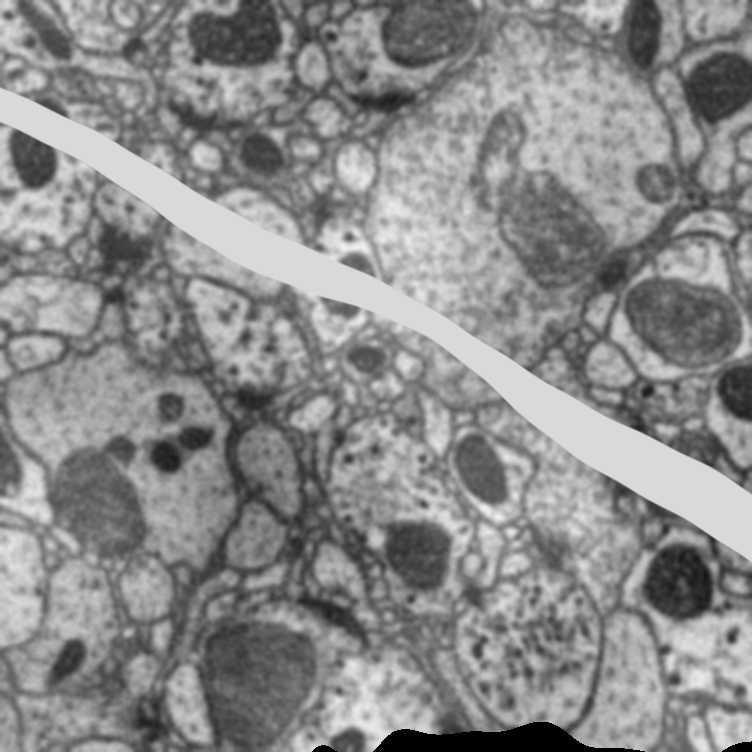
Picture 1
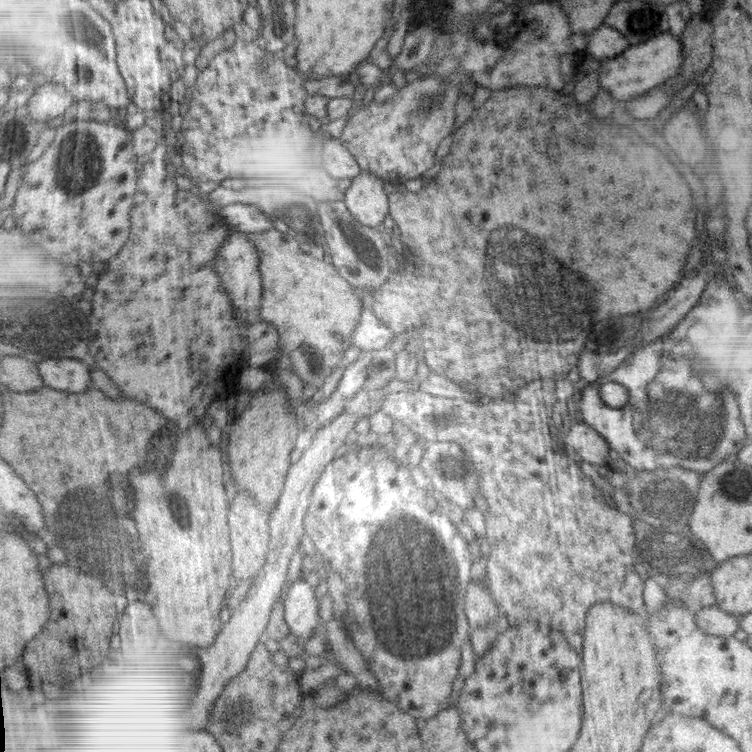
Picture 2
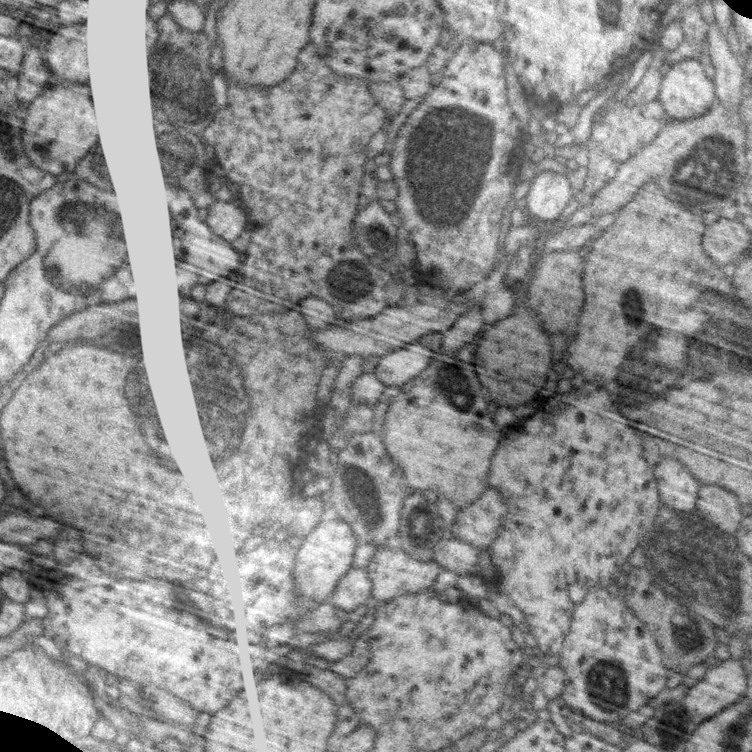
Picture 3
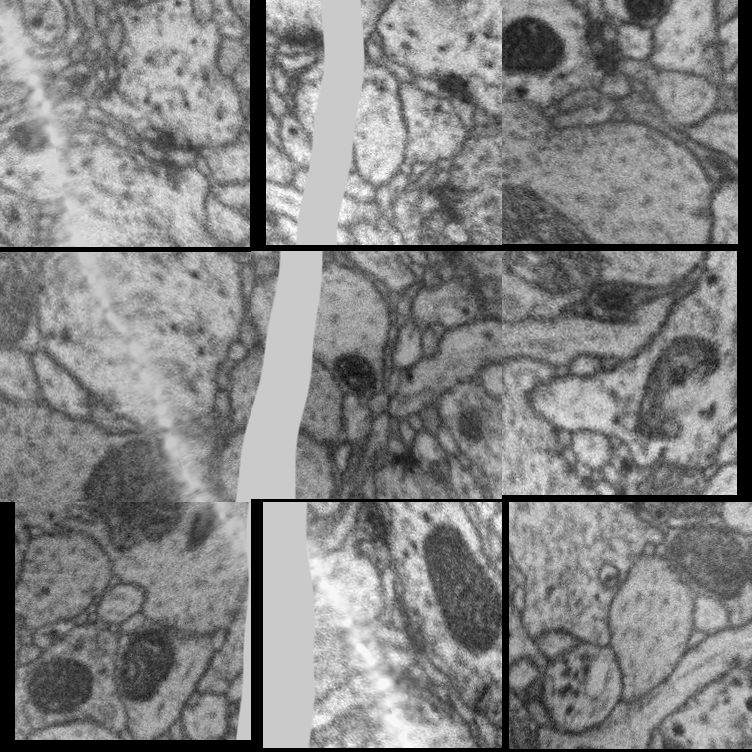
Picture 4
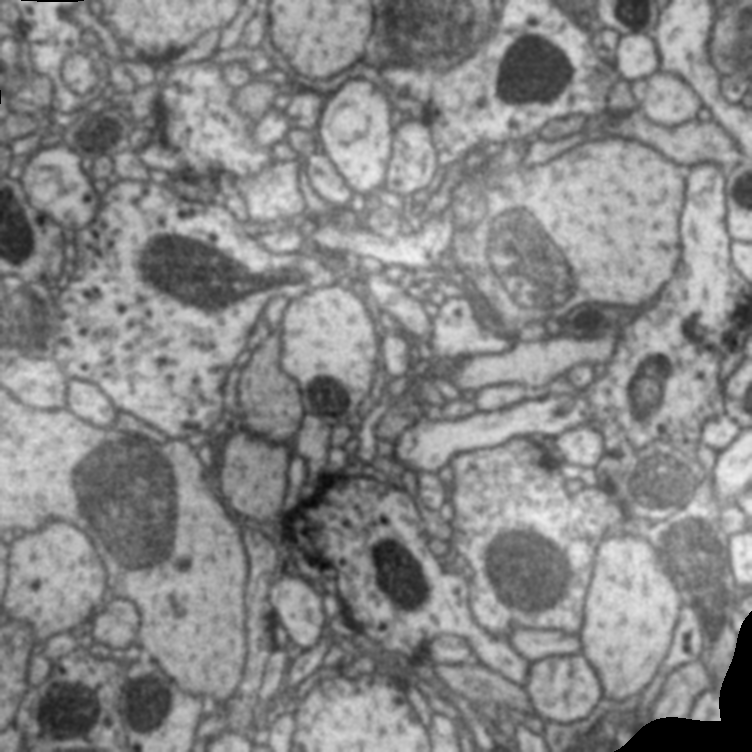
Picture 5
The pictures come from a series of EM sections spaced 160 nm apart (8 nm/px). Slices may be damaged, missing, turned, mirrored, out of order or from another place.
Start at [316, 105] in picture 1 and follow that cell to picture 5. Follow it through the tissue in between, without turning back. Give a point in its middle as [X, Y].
[274, 194]

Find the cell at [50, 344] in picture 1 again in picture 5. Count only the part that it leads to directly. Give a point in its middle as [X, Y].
[86, 399]

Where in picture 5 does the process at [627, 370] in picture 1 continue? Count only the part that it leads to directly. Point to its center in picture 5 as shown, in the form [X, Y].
[583, 446]

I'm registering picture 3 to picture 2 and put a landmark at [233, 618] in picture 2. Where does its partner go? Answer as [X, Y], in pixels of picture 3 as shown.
[610, 211]

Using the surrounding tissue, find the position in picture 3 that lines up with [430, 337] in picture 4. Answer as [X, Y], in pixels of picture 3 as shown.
[354, 368]

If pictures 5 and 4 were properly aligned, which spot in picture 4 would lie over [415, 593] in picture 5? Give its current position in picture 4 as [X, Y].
[472, 609]

